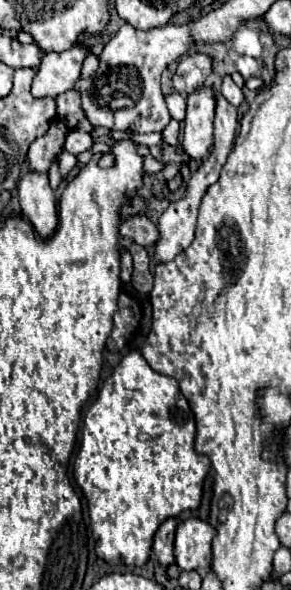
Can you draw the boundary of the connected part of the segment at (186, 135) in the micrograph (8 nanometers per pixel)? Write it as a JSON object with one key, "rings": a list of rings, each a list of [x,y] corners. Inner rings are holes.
{"rings":[[[201,88],[187,98],[187,116],[183,120],[183,150],[193,160],[209,156],[213,144],[213,118],[215,118],[215,92]]]}

